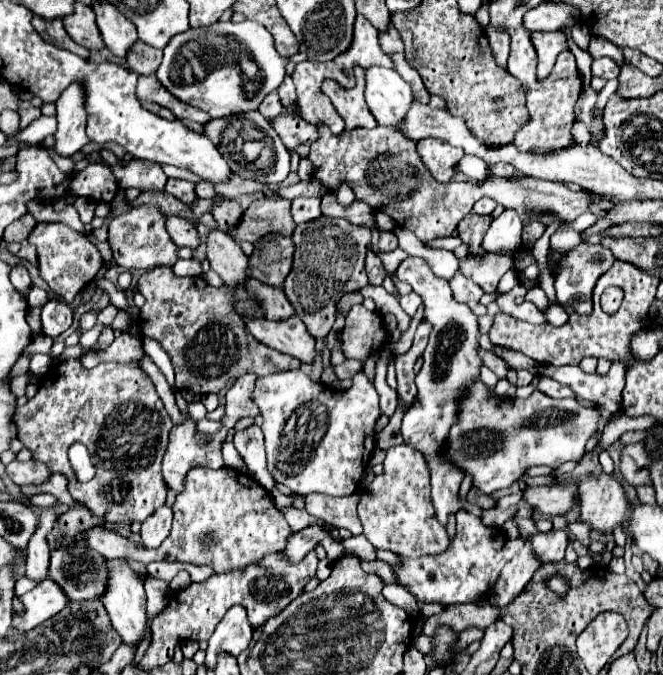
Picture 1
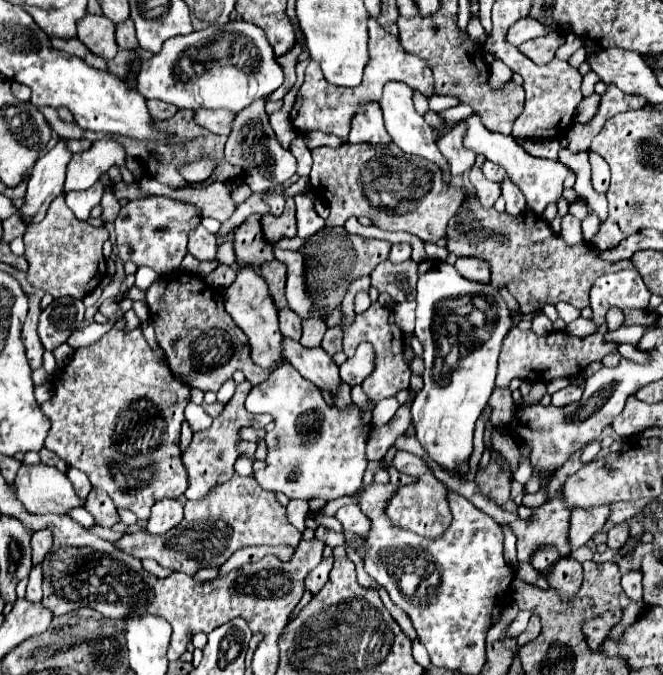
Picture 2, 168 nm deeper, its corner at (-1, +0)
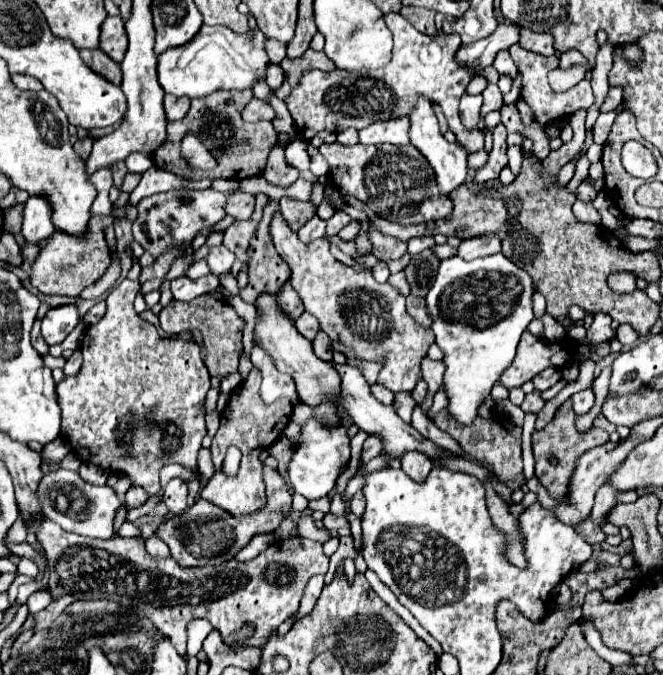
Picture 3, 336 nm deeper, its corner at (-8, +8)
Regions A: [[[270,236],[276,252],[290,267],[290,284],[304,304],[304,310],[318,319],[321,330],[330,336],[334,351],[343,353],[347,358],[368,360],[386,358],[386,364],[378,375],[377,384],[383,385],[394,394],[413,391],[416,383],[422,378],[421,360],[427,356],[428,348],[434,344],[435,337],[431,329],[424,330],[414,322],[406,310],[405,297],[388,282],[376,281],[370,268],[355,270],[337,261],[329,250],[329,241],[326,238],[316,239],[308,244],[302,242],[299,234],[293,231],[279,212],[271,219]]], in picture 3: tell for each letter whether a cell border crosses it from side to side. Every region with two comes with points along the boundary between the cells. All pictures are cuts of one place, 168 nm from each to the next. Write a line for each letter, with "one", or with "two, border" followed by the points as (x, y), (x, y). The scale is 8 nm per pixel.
A: one

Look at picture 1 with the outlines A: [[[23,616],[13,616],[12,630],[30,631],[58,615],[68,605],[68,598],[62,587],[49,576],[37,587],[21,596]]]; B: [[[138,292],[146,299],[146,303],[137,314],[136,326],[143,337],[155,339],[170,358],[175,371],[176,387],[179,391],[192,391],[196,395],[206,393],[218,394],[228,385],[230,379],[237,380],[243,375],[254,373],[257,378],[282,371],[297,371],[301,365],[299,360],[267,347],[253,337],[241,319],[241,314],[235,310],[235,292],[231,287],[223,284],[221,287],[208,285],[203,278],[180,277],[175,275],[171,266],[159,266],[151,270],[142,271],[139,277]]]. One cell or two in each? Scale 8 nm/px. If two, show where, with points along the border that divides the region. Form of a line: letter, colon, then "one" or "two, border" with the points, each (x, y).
A: one
B: one

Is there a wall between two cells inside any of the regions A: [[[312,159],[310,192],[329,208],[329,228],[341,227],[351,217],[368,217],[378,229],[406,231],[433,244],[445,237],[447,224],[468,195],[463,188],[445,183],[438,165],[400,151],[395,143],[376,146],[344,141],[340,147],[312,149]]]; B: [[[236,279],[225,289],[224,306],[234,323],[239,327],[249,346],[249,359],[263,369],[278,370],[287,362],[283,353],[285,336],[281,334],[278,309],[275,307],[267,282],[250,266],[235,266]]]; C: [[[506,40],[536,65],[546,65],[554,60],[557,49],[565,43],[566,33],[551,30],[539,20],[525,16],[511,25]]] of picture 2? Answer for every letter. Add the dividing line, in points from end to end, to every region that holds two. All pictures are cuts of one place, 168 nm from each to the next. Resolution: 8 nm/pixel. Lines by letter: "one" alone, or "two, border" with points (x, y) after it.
A: one
B: one
C: two, border (551, 31), (525, 40), (518, 47)

